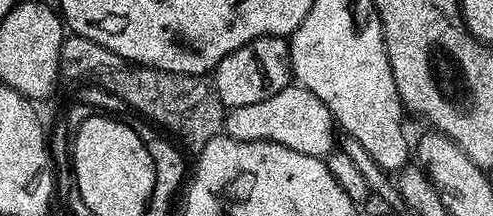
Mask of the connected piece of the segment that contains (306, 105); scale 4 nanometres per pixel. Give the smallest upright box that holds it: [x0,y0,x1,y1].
[223,85,334,157]

